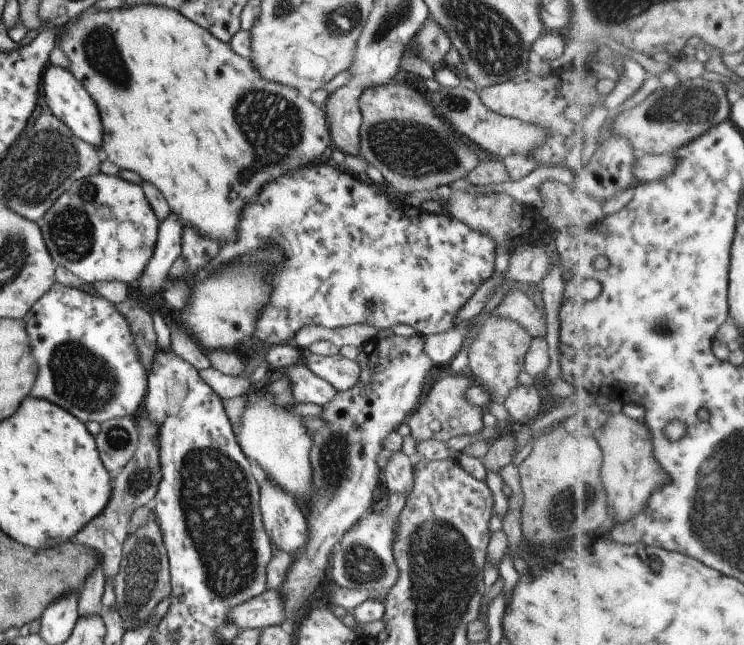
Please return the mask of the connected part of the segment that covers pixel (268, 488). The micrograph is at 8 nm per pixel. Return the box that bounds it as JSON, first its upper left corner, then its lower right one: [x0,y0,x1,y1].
[258,482,307,557]

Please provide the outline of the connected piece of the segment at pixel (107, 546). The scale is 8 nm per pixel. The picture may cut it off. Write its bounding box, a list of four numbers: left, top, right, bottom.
[74,404,161,580]

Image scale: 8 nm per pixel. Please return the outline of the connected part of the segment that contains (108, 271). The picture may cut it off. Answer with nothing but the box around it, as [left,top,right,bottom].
[38,172,158,288]

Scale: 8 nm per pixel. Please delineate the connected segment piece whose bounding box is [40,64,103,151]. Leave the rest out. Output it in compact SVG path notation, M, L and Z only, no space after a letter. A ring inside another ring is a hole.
M50 64L42 71L40 82L43 87L43 100L49 112L63 122L75 138L79 138L79 140L87 142L89 146L95 146L97 150L101 151L103 128L99 122L97 107L71 72L68 69Z

